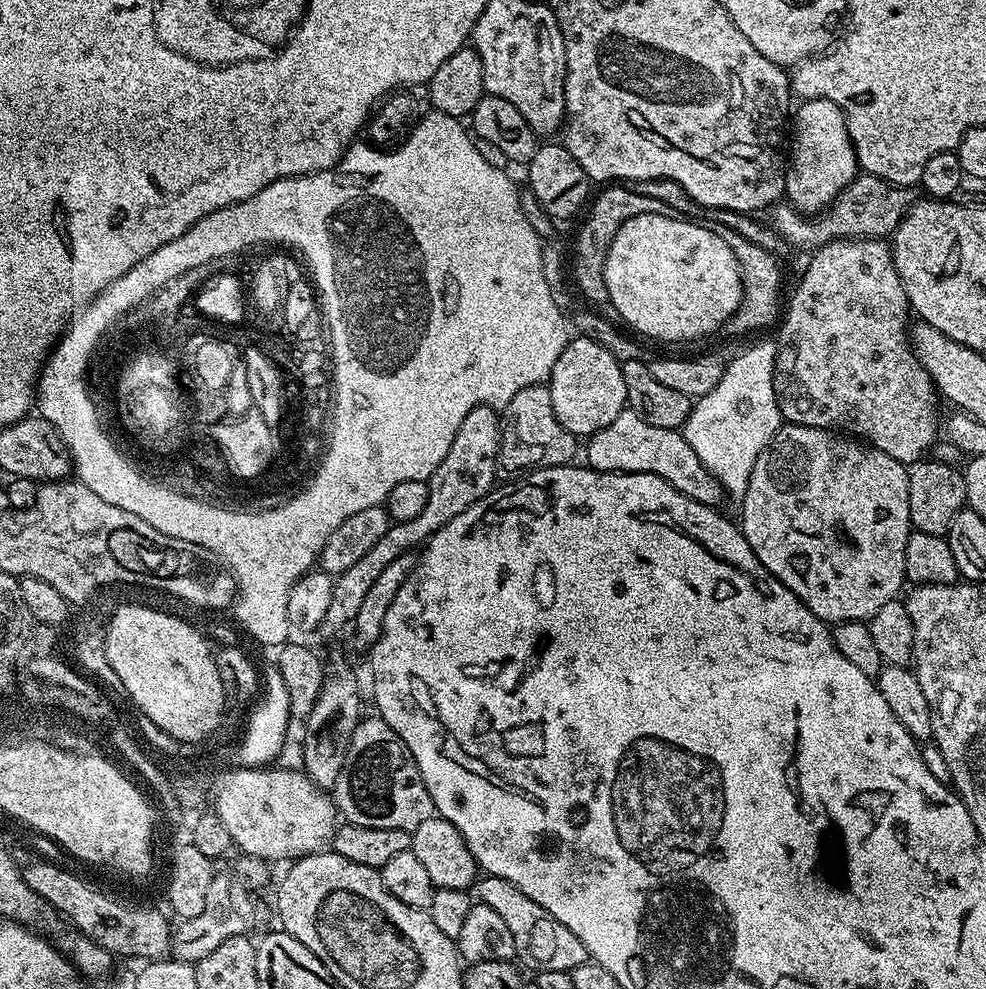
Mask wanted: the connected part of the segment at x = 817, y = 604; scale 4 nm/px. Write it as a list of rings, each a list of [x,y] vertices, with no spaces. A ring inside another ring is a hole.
[[[785,423],[774,434],[774,438],[758,454],[758,462],[754,462],[754,474],[750,474],[750,486],[746,486],[744,499],[739,501],[740,520],[738,527],[743,532],[746,542],[750,542],[750,550],[782,582],[799,600],[807,606],[819,620],[835,626],[847,620],[869,621],[886,602],[897,599],[901,595],[900,587],[905,587],[906,577],[906,542],[908,536],[914,531],[910,522],[910,486],[908,485],[908,468],[898,463],[890,454],[873,448],[855,438],[849,438],[844,434],[826,428],[814,426],[798,426],[797,424]]]

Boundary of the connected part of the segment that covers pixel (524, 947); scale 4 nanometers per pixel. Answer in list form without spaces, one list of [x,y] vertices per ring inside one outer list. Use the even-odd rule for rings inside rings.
[[[484,874],[479,877],[474,892],[479,903],[490,906],[490,910],[494,910],[500,915],[502,922],[506,922],[506,927],[514,937],[515,959],[525,969],[532,968],[533,973],[546,970],[572,973],[576,968],[589,963],[590,957],[586,946],[582,946],[582,942],[578,942],[578,938],[574,938],[574,934],[570,934],[570,930],[566,930],[566,926],[562,926],[562,922],[558,922],[554,914],[546,914],[546,910],[542,910],[542,906],[538,906],[534,898],[526,898],[526,894],[518,890],[518,886],[506,882],[504,878]]]

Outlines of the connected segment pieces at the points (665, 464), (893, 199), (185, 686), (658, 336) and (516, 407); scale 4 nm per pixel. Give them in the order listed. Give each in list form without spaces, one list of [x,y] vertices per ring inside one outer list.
[[[626,410],[610,422],[602,430],[587,437],[588,460],[587,467],[595,472],[637,472],[638,474],[654,474],[670,486],[674,486],[682,494],[694,498],[707,508],[719,509],[720,503],[726,500],[724,487],[698,462],[698,454],[690,450],[690,442],[686,442],[683,431],[662,426],[650,426],[636,412]]]
[[[864,172],[843,188],[819,214],[807,216],[790,204],[780,204],[773,209],[773,220],[770,222],[789,245],[809,250],[836,239],[885,239],[895,232],[902,218],[915,203],[913,192],[915,191],[911,187],[888,183]]]
[[[125,603],[123,606],[117,608],[116,612],[111,616],[108,623],[107,632],[103,638],[103,649],[106,659],[108,659],[108,666],[112,668],[120,679],[119,687],[125,688],[128,691],[128,696],[137,704],[139,715],[150,718],[156,726],[160,726],[166,734],[172,736],[178,741],[184,741],[188,744],[196,744],[204,740],[208,735],[210,737],[217,731],[220,725],[220,720],[223,718],[224,712],[224,691],[222,690],[222,678],[218,678],[218,666],[216,665],[216,657],[213,649],[210,647],[209,641],[206,639],[205,633],[200,632],[192,624],[187,624],[184,620],[179,620],[176,616],[171,616],[168,612],[159,612],[156,608],[143,608],[143,603]]]
[[[638,214],[630,218],[614,234],[614,242],[610,242],[610,250],[606,254],[606,266],[604,267],[606,278],[606,290],[608,291],[608,304],[613,308],[630,327],[652,340],[696,340],[699,336],[708,336],[711,332],[719,333],[724,323],[738,310],[740,301],[744,299],[744,287],[740,281],[740,267],[734,258],[734,250],[718,238],[718,234],[712,232],[711,227],[696,223],[695,220],[685,220],[675,214],[663,216],[662,214]]]
[[[544,384],[526,386],[518,394],[508,396],[502,409],[500,454],[498,464],[508,472],[527,474],[537,468],[562,468],[573,463],[577,437],[567,432],[554,414],[550,390]]]

